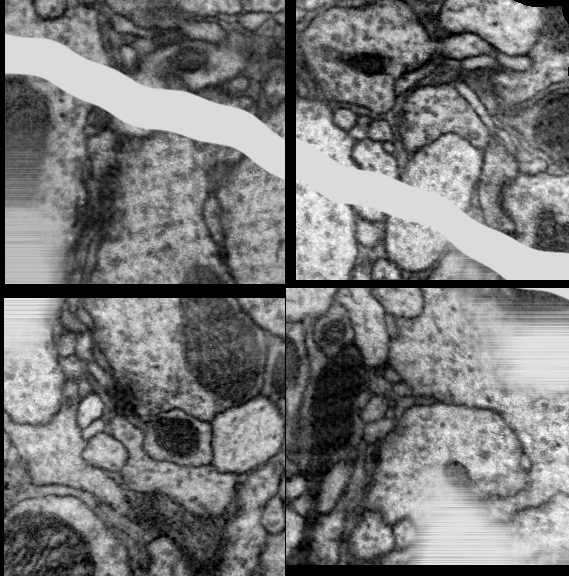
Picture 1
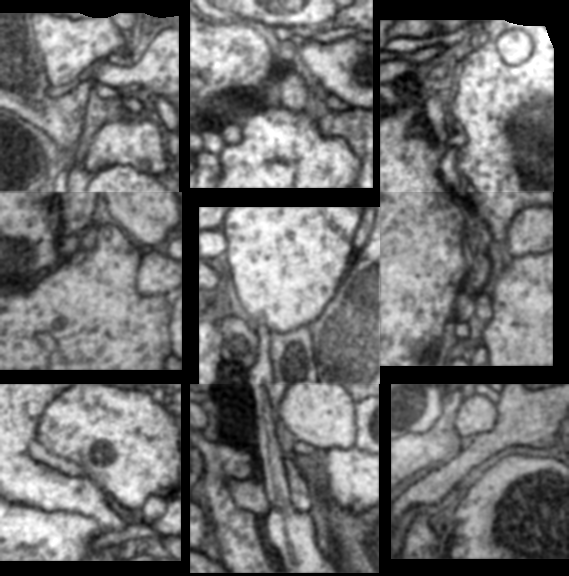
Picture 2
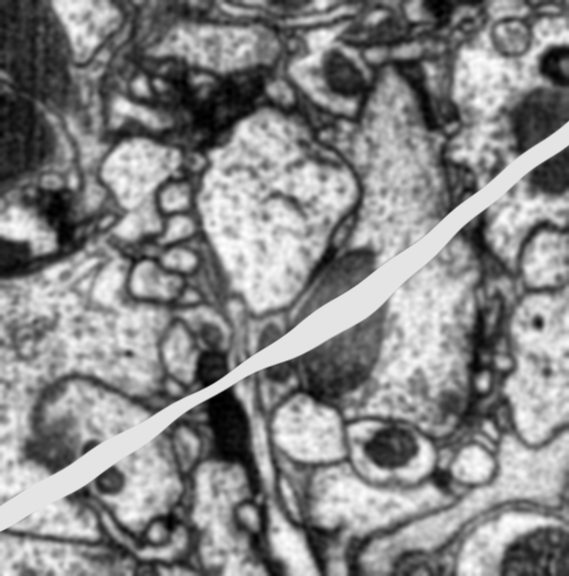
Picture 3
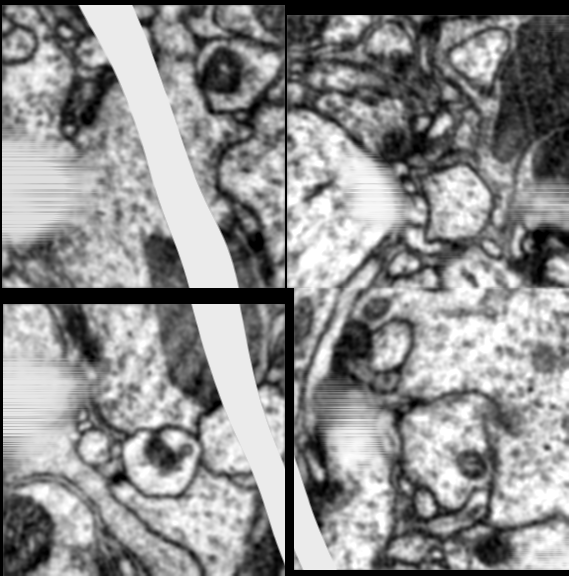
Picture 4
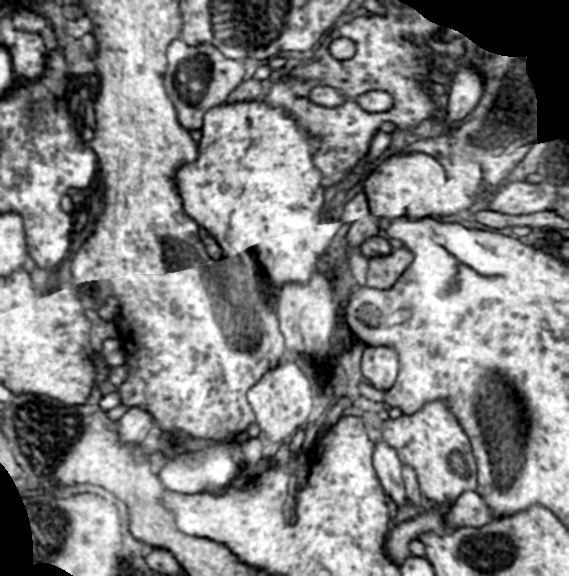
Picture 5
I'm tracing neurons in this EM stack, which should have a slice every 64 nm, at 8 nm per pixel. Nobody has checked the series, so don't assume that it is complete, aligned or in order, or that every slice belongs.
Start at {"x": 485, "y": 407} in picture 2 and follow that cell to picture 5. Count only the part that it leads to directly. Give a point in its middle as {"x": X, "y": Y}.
{"x": 136, "y": 426}

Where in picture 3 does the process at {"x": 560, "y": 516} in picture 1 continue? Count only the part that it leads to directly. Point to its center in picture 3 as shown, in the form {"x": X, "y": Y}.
{"x": 68, "y": 575}

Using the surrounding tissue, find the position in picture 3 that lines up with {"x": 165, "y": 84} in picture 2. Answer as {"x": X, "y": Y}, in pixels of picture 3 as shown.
{"x": 183, "y": 61}

